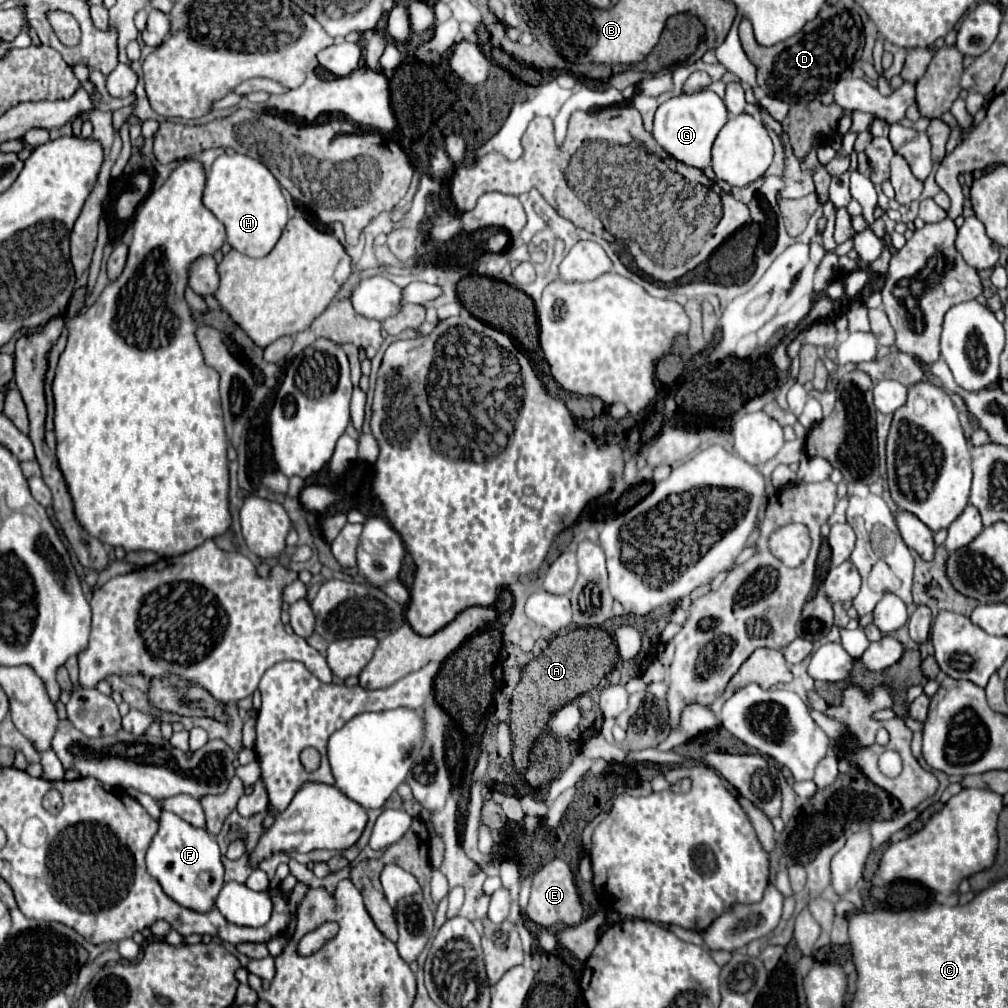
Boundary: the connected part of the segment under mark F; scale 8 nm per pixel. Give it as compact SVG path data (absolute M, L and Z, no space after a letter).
M167 810L161 812L159 832L147 850L147 870L169 898L195 912L209 912L224 886L225 871L215 836L211 836L207 830L193 828L177 814Z

